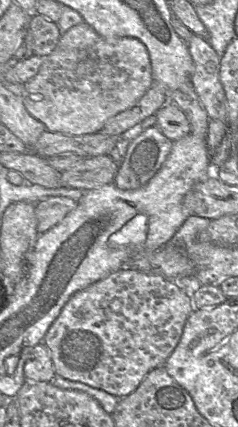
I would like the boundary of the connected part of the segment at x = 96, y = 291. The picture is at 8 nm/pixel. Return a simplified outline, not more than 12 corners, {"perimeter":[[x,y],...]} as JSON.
{"perimeter":[[119,270],[74,293],[42,343],[56,375],[122,398],[194,309]]}

